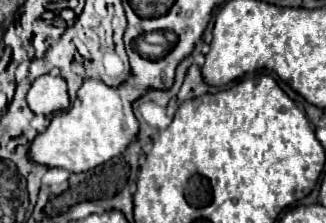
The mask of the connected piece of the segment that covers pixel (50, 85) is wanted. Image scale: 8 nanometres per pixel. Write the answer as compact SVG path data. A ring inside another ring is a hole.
M44 74L36 78L28 90L26 100L28 100L28 108L34 114L42 114L42 116L50 116L60 110L66 110L70 104L64 78L52 74Z

